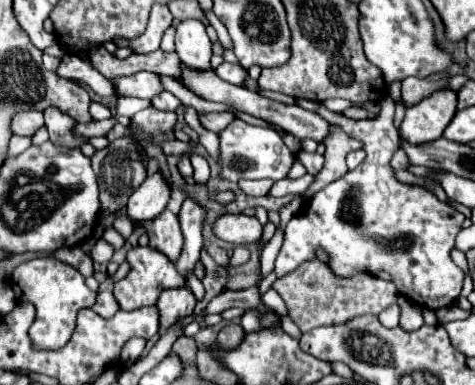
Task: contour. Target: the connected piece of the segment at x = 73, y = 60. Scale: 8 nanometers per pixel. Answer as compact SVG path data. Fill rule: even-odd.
M65 55L61 59L61 65L57 69L57 73L61 77L67 79L75 79L83 85L87 85L93 93L97 93L99 97L115 97L117 89L113 83L109 83L107 79L103 79L89 63L85 63L81 57L77 55Z

